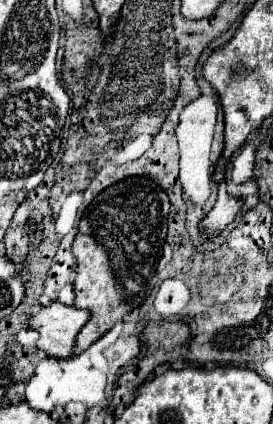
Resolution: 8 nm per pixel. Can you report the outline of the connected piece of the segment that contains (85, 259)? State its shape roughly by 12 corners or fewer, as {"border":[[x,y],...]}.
{"border":[[131,177],[85,209],[73,243],[73,357],[149,295],[169,197]]}

